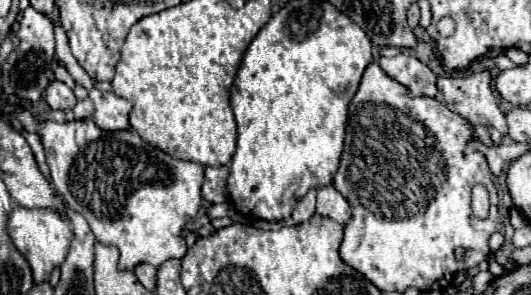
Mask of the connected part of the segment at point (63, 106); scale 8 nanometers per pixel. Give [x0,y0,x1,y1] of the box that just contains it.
[44,82,76,110]

